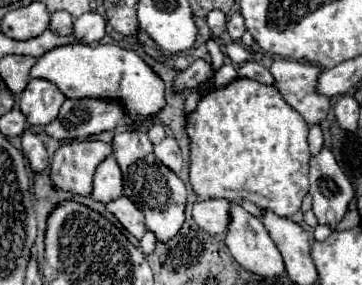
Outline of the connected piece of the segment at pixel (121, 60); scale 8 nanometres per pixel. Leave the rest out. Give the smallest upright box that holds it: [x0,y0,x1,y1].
[30,44,164,122]

